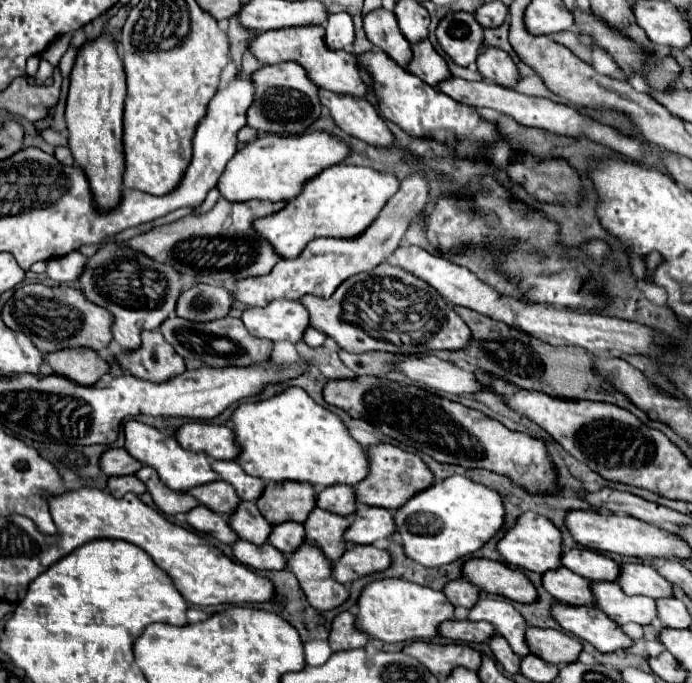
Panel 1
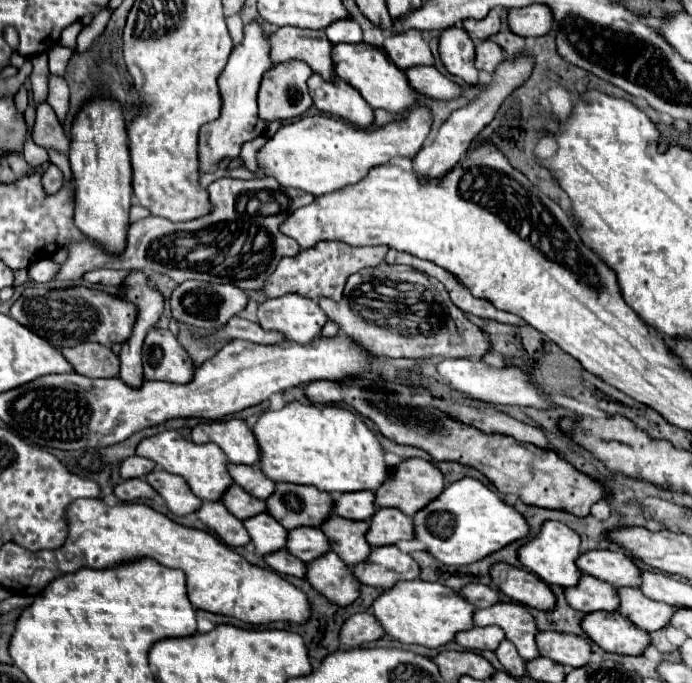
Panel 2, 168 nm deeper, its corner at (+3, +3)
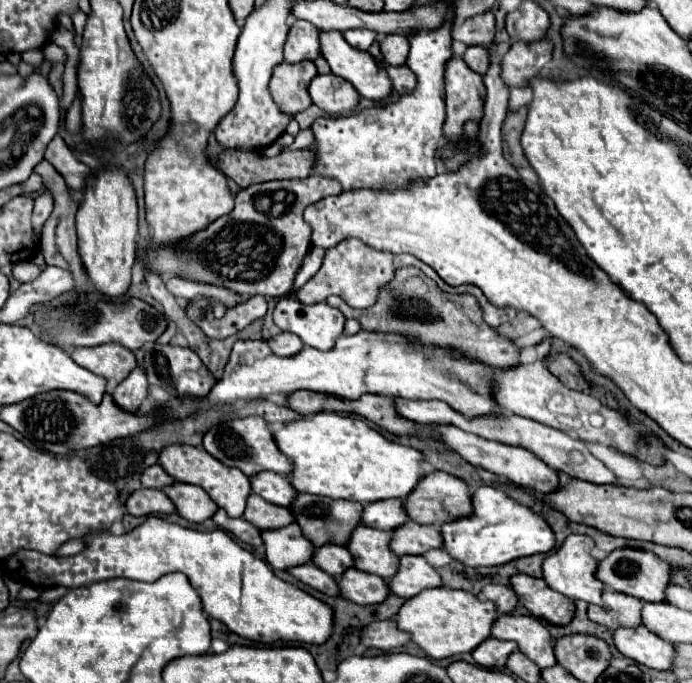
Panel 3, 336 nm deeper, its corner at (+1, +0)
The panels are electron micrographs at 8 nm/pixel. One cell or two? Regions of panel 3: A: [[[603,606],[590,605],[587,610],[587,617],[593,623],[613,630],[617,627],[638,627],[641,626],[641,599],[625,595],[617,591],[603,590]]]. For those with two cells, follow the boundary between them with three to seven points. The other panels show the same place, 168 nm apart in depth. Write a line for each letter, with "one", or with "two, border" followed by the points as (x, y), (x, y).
A: one

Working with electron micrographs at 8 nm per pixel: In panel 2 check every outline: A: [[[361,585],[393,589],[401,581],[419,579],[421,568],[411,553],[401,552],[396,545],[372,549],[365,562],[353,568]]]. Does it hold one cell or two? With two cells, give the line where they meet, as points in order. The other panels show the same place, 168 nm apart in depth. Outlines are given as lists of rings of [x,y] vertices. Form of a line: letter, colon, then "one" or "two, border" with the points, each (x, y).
A: one

